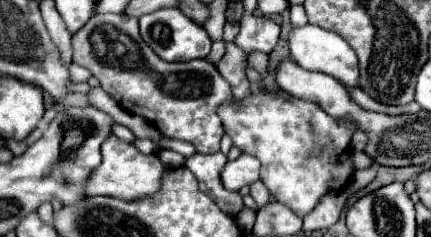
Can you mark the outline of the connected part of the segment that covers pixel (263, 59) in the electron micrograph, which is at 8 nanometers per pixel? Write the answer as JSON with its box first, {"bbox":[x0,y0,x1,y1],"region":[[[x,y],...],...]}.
{"bbox":[247,53,269,77],"region":[[[253,53],[253,55],[249,55],[247,61],[249,61],[249,65],[255,67],[255,71],[259,71],[263,77],[267,75],[267,67],[269,67],[267,55],[263,55],[263,53]]]}

